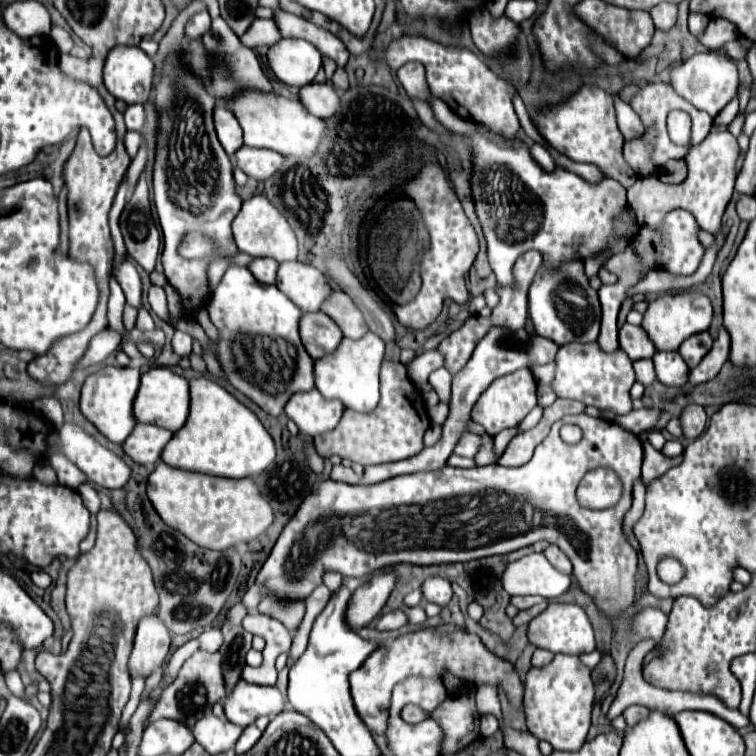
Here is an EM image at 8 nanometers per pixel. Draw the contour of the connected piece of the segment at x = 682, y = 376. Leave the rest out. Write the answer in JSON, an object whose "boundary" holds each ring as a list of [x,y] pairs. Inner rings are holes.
{"boundary":[[[657,352],[653,356],[657,380],[665,386],[683,386],[689,376],[689,368],[679,352]]]}

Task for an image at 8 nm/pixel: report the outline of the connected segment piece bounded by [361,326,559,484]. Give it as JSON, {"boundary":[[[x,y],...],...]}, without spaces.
{"boundary":[[[491,326],[489,332],[479,340],[471,360],[465,364],[465,368],[461,368],[455,376],[453,376],[453,386],[451,386],[451,402],[449,402],[449,415],[447,420],[443,422],[443,432],[441,432],[441,440],[431,446],[431,448],[423,448],[419,454],[399,460],[399,462],[389,462],[389,464],[379,464],[379,466],[367,466],[365,474],[361,478],[361,484],[377,484],[383,480],[389,480],[393,476],[403,476],[403,474],[413,474],[413,472],[427,472],[427,470],[437,470],[441,466],[445,466],[447,458],[451,456],[455,444],[459,442],[459,438],[469,432],[467,426],[471,422],[471,410],[475,406],[475,402],[479,400],[479,394],[483,394],[487,390],[487,386],[505,374],[511,374],[519,368],[529,368],[533,364],[549,364],[555,360],[559,346],[555,342],[549,342],[549,338],[541,338],[539,334],[529,334],[525,328],[521,330],[509,330],[509,328],[501,328],[501,326]]]}

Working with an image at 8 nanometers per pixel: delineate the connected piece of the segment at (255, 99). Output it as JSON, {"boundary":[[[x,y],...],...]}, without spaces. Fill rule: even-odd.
{"boundary":[[[245,90],[237,94],[233,100],[229,100],[229,108],[233,110],[243,128],[245,146],[279,150],[279,154],[283,156],[311,158],[313,154],[317,154],[317,146],[321,146],[321,138],[325,136],[327,130],[327,122],[323,118],[313,118],[313,114],[309,114],[301,106],[301,102],[283,98],[279,94]]]}

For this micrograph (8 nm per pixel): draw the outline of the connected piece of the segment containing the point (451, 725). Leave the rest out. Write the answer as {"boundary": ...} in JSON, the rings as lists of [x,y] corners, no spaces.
{"boundary":[[[457,692],[455,700],[441,704],[433,712],[433,718],[437,718],[445,730],[443,754],[457,752],[479,736],[479,712],[473,694],[463,692],[461,696],[461,692]]]}

